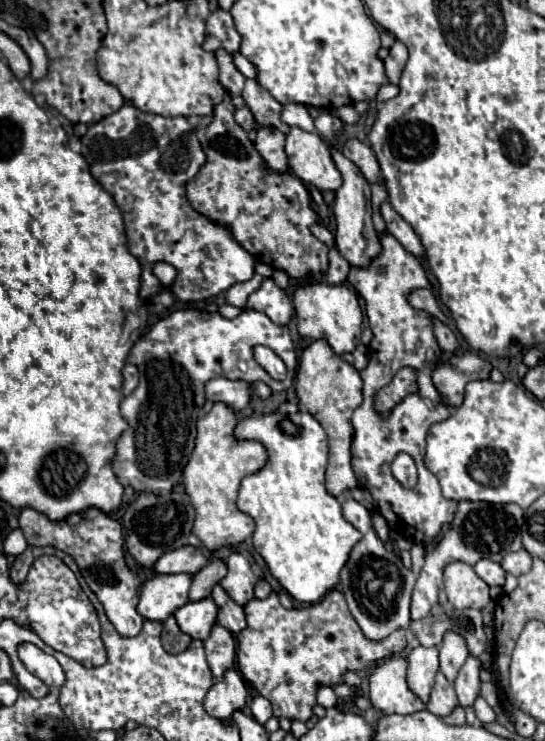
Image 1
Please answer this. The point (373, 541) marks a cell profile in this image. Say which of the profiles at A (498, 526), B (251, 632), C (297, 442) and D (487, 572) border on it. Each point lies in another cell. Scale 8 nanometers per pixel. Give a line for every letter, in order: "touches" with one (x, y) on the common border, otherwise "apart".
A: touches (415, 584)
B: touches (357, 622)
C: touches (354, 545)
D: apart

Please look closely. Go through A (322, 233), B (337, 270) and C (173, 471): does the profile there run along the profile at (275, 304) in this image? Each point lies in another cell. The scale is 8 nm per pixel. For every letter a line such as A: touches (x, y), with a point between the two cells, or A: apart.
A: apart
B: apart
C: touches (266, 315)

